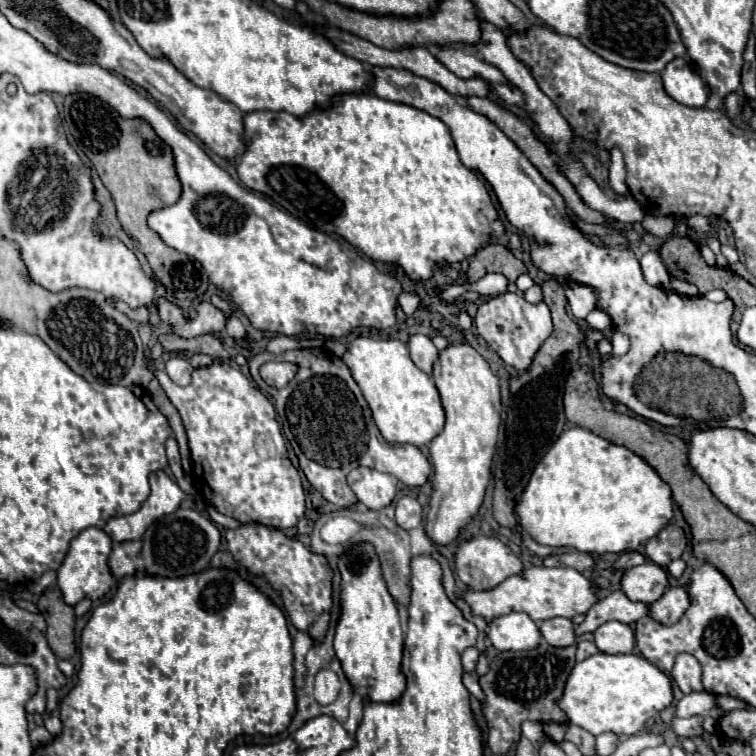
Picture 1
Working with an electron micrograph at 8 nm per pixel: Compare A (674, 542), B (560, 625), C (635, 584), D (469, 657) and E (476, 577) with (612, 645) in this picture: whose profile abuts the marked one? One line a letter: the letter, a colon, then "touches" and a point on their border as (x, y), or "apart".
A: apart
B: apart
C: apart
D: apart
E: apart

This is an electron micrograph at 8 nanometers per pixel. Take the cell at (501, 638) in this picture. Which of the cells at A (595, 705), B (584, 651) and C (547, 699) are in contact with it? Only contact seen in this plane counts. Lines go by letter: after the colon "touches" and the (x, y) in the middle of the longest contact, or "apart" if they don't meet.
A: apart
B: apart
C: touches (519, 651)

